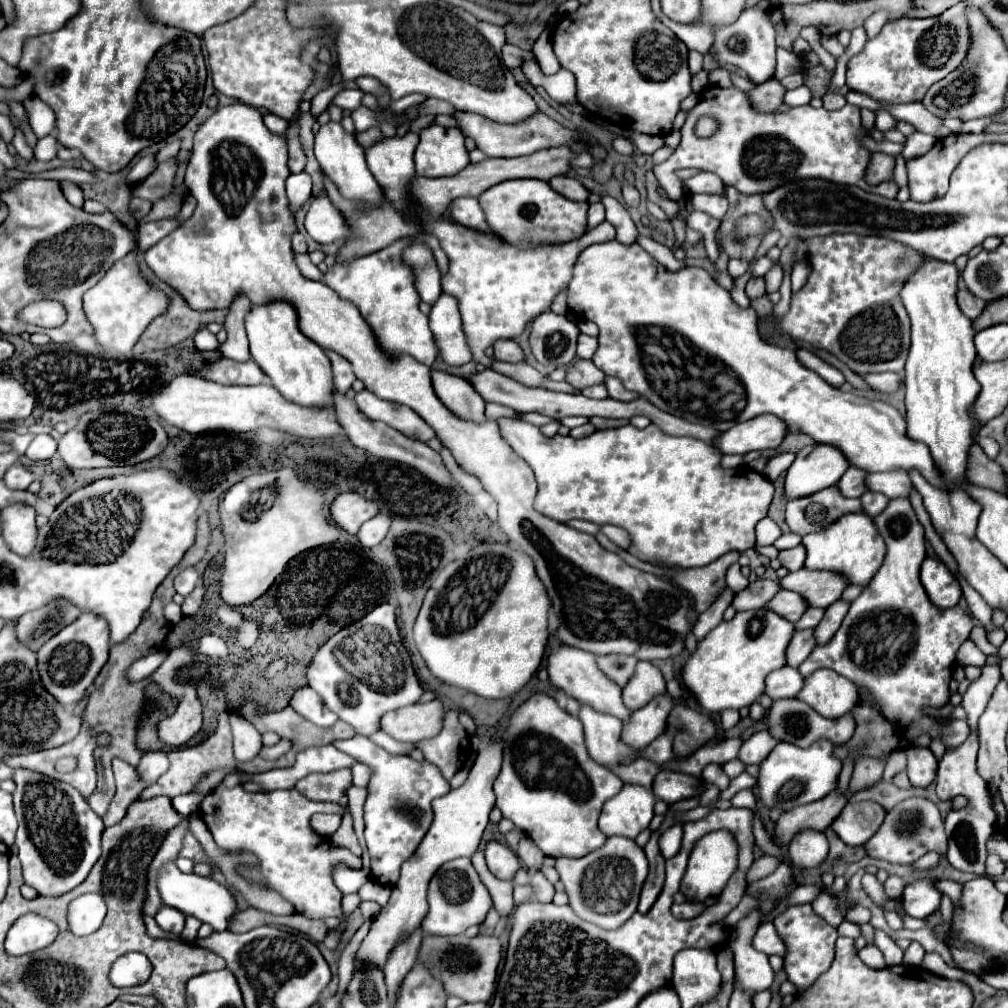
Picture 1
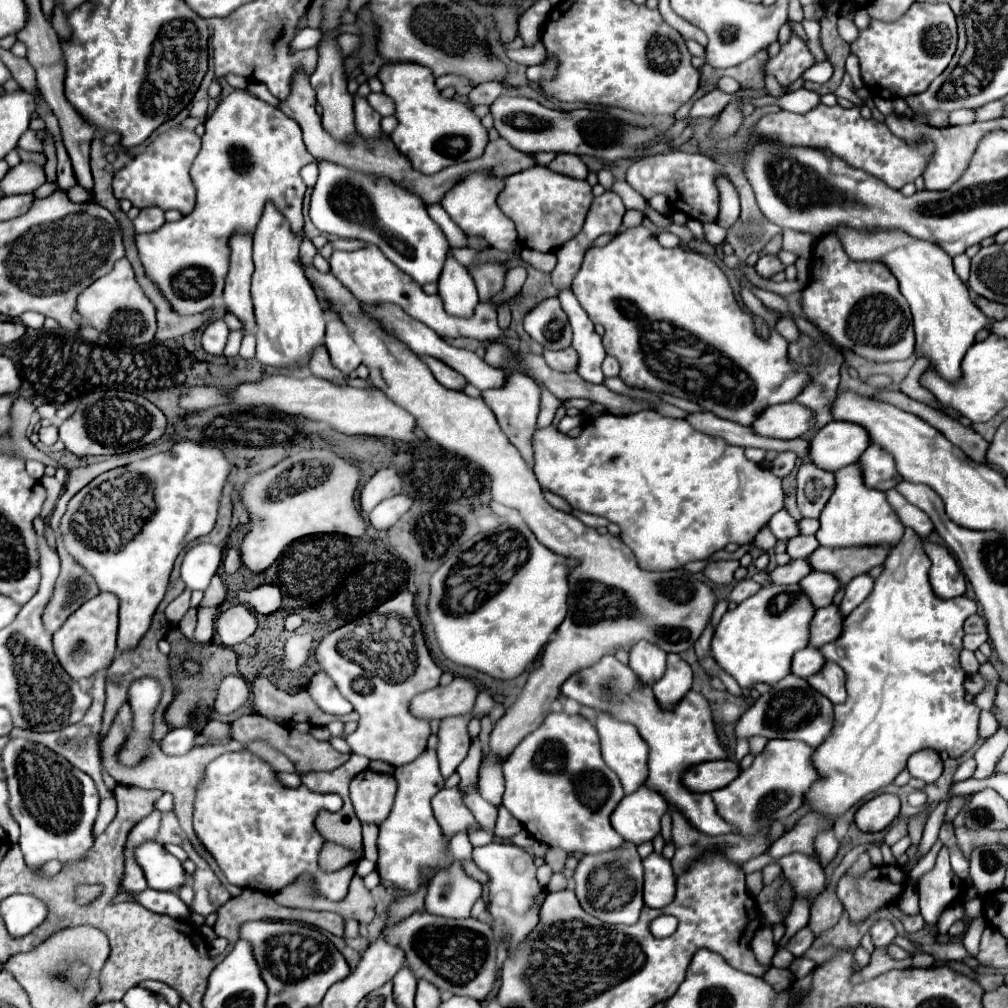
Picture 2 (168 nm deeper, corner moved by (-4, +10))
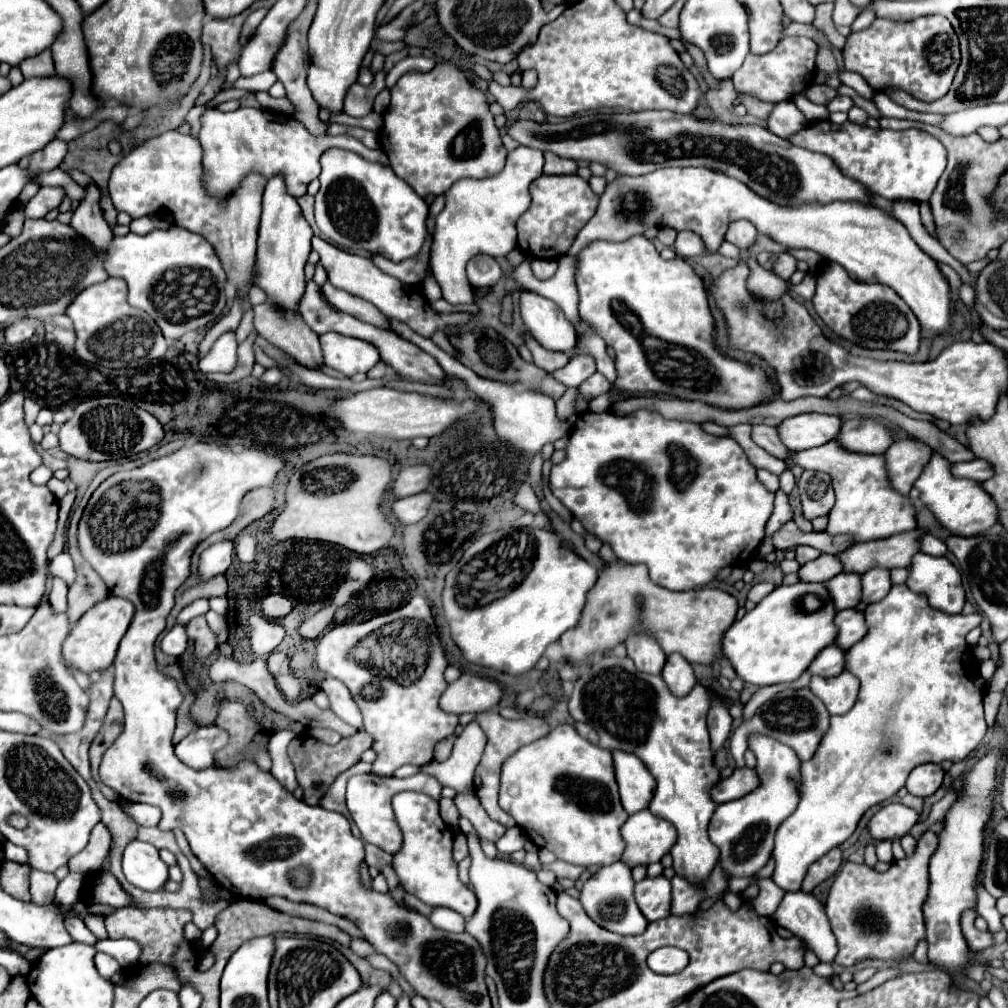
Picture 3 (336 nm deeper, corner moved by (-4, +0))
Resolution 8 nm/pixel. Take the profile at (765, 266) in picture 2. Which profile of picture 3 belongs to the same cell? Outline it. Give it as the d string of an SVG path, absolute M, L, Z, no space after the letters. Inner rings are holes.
M782 252L774 262L774 274L784 280L790 280L790 276L796 272L796 262L798 260L790 252Z

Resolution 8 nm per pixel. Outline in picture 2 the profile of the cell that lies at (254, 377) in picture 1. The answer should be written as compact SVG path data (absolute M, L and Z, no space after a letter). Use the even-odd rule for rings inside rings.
M248 334L248 336L244 336L244 340L242 340L242 346L240 346L240 358L244 358L244 360L250 360L250 358L254 358L254 344L256 344L256 338L254 338L254 334Z

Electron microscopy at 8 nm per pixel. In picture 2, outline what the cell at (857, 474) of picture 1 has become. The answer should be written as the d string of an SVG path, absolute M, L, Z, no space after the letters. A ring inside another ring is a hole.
M870 444L864 450L858 464L862 468L862 478L868 488L890 490L898 484L898 480L902 480L900 474L896 472L892 456L888 452L884 452L880 446L876 448L876 444Z

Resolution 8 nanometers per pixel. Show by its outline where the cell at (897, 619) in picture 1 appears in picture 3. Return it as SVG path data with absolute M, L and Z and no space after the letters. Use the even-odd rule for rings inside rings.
M906 584L892 586L888 596L876 604L870 604L864 614L868 634L846 652L846 670L860 680L858 700L844 716L830 718L830 730L824 734L824 744L818 746L814 758L802 762L798 808L780 824L776 832L776 844L772 850L776 868L772 880L788 892L800 890L810 864L848 840L862 814L868 808L892 798L906 784L912 768L924 762L960 762L972 750L976 750L986 734L982 706L982 690L986 682L976 682L980 678L978 662L974 660L972 672L972 666L968 664L970 650L966 644L966 634L982 622L980 614L964 616L934 610L924 594L912 592Z

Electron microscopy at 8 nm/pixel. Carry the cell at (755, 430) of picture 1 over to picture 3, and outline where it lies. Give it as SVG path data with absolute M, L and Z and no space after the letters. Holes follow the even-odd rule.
M798 414L792 418L786 418L780 426L780 438L782 442L792 450L808 450L822 446L824 442L836 440L840 434L842 420L840 416L828 416L828 414Z

